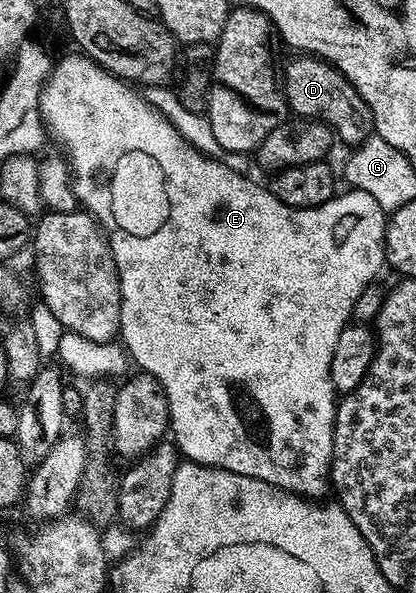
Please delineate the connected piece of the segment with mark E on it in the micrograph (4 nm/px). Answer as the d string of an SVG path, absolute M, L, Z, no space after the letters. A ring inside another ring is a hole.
M73 53L74 55L66 57L53 64L53 71L50 72L50 79L47 80L43 87L40 105L42 106L42 120L48 128L49 134L54 135L70 150L68 154L68 162L74 176L74 188L77 193L78 202L85 210L89 211L95 219L98 220L102 230L106 232L106 240L110 242L112 249L112 257L116 261L116 269L118 270L118 280L120 281L120 293L122 294L122 304L120 305L120 343L125 348L127 356L131 360L134 359L139 363L141 370L147 375L156 377L156 381L160 381L160 385L166 394L168 401L168 409L170 410L169 434L172 436L172 442L179 452L189 462L200 463L203 465L216 465L225 471L235 471L244 477L256 477L257 479L266 479L268 485L276 485L290 491L293 495L301 495L303 497L322 497L328 491L328 480L330 479L330 464L332 462L332 403L330 407L330 395L332 396L332 388L330 385L330 352L336 349L336 341L338 340L338 332L341 328L347 326L348 313L353 312L354 302L360 297L363 287L366 287L378 276L378 263L380 265L386 263L386 225L388 222L387 212L379 207L376 200L370 198L366 192L357 190L347 190L346 199L335 197L329 199L323 207L283 207L279 199L274 198L269 189L258 191L258 187L254 183L246 183L243 176L234 175L232 169L220 167L215 159L208 159L201 155L195 147L178 132L177 129L165 119L150 103L147 103L141 94L138 95L133 86L127 80L120 79L116 75L104 70L100 64L94 62L93 59L87 59L81 53Z

